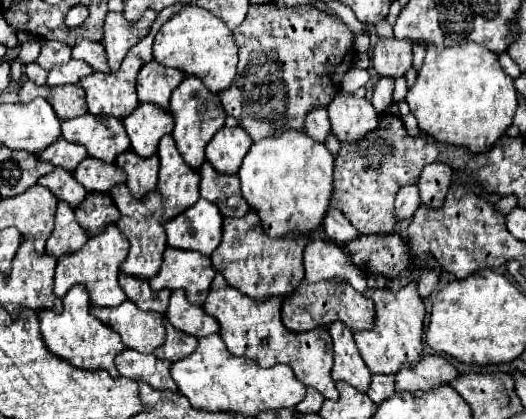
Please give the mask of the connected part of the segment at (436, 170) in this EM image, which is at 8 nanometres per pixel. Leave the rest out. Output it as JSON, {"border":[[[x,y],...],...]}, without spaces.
{"border":[[[432,162],[432,164],[424,166],[420,180],[418,180],[422,204],[440,208],[446,198],[450,182],[452,182],[452,170],[444,162]]]}

